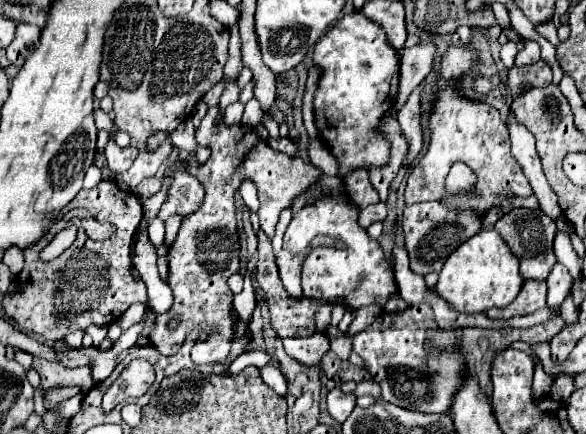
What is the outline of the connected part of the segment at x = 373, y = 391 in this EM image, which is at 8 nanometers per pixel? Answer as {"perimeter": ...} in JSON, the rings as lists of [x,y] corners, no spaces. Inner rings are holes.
{"perimeter":[[[373,379],[358,383],[358,387],[354,389],[353,393],[357,397],[363,395],[372,395],[376,401],[382,401],[382,399],[380,399],[380,387],[376,387],[376,381]]]}

